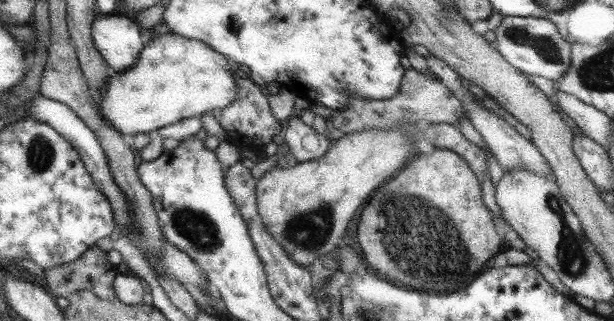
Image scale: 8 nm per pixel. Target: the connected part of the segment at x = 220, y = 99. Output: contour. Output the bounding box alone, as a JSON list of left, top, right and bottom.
[96,33,238,135]

